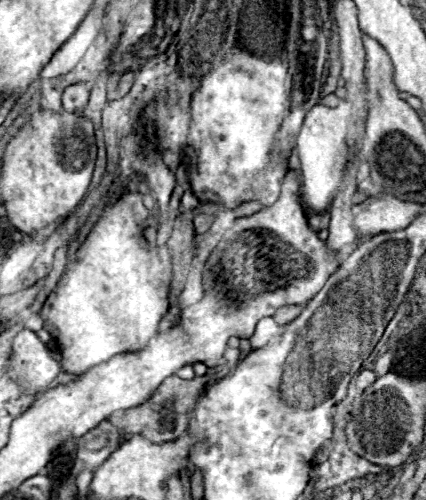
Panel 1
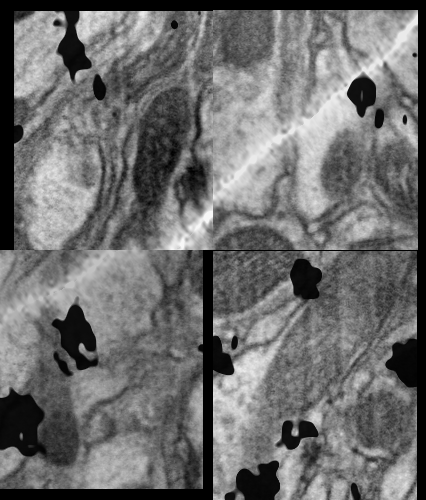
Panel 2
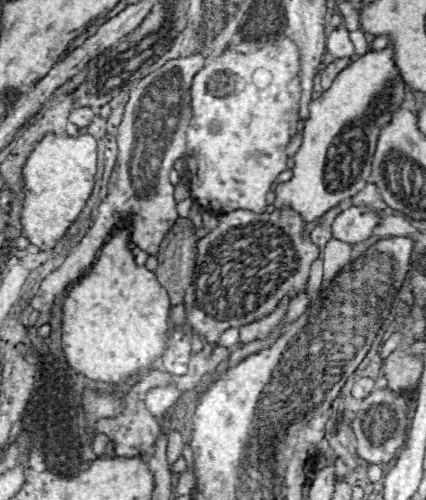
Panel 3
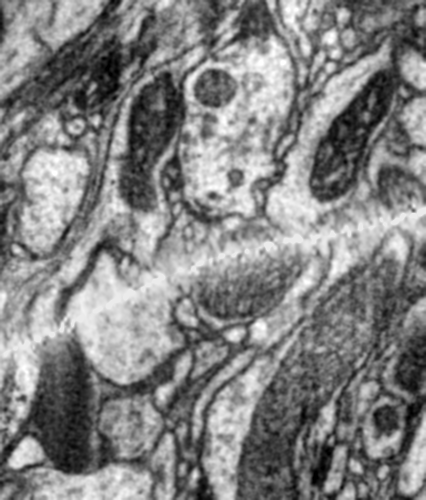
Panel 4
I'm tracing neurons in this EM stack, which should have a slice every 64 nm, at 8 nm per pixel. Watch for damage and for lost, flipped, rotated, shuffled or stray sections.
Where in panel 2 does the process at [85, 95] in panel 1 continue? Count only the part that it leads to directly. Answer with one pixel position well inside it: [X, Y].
[85, 124]

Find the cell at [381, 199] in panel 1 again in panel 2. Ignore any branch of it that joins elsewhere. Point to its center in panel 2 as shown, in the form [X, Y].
[362, 225]

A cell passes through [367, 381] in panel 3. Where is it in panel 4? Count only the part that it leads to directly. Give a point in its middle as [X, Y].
[370, 389]

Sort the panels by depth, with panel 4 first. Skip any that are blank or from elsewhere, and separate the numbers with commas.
4, 3, 2, 1

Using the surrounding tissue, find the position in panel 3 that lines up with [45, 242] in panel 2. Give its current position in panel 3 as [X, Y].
[38, 227]

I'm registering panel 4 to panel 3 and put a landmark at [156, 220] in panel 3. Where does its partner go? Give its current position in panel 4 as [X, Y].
[148, 224]

